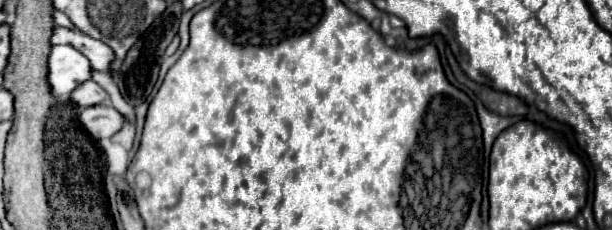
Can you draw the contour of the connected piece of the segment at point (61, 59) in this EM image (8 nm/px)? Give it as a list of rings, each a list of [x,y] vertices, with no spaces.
[[[55,45],[49,53],[47,81],[53,97],[67,97],[81,81],[91,79],[91,65],[71,45]]]

